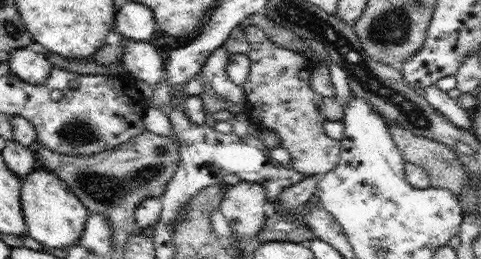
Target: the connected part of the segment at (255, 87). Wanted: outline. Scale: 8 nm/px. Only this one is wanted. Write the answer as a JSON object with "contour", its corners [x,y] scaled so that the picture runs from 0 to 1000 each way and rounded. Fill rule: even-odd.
{"contour":[[[518,97],[509,120],[522,197],[516,309],[503,332],[511,367],[507,432],[536,494],[570,506],[584,537],[582,564],[603,591],[605,637],[634,683],[674,676],[703,641],[707,541],[690,537],[672,502],[676,452],[663,413],[672,375],[644,332],[647,282],[655,243],[615,197],[580,181],[553,127]]]}

